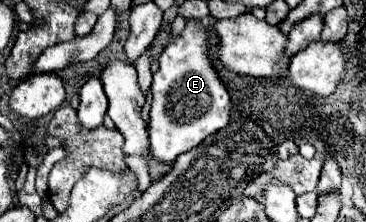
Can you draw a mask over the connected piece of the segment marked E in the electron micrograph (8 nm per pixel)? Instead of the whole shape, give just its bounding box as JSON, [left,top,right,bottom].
[149,20,231,162]

